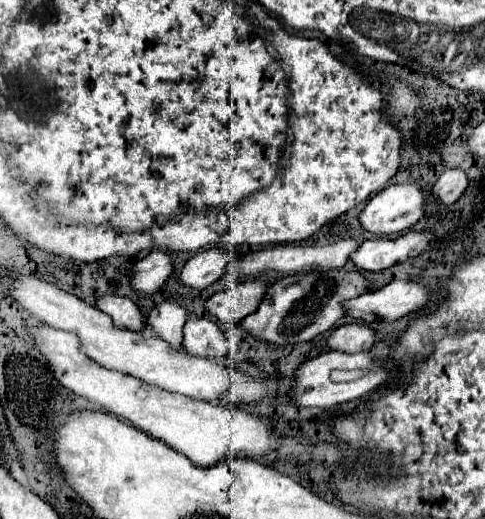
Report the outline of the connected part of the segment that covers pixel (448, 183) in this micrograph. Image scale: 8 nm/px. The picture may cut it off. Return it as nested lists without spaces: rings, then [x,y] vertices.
[[[453,168],[453,170],[445,170],[439,176],[439,180],[431,188],[431,194],[437,198],[439,204],[451,206],[451,204],[455,204],[461,198],[465,188],[467,188],[465,172],[459,170],[459,168]]]

